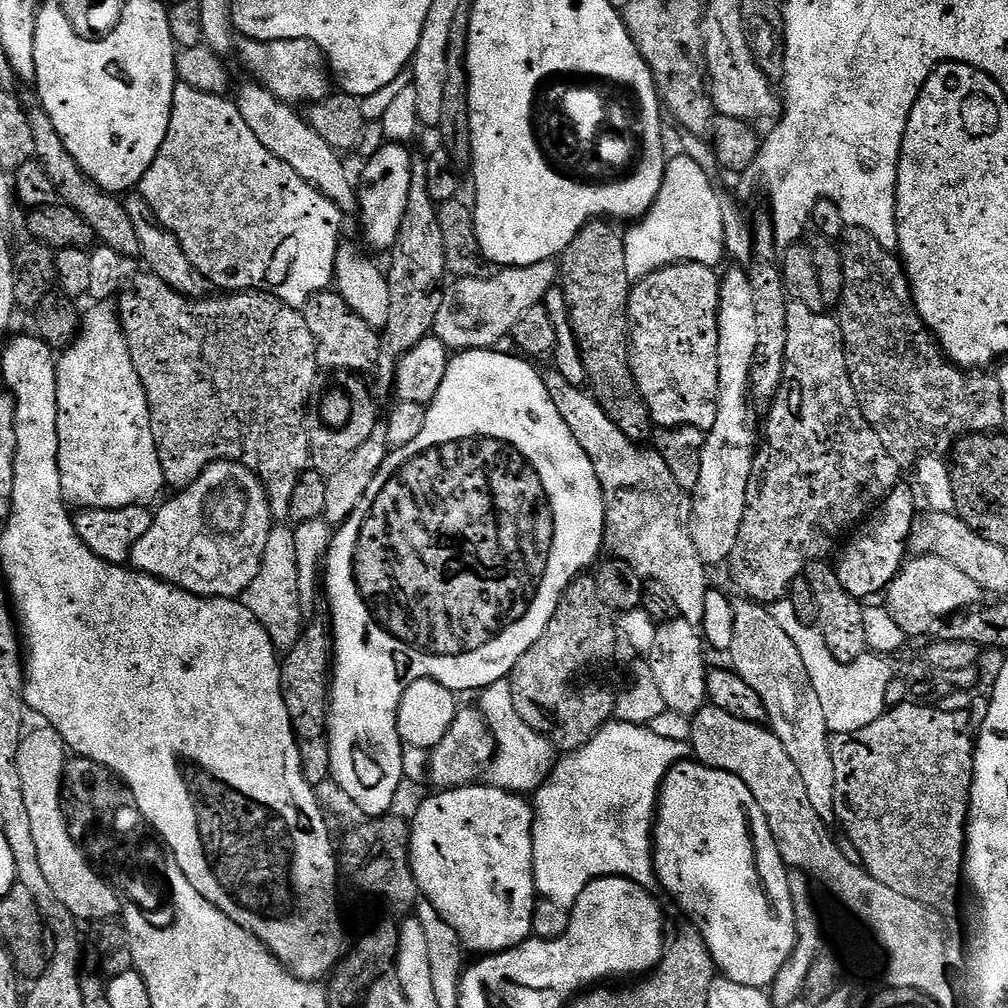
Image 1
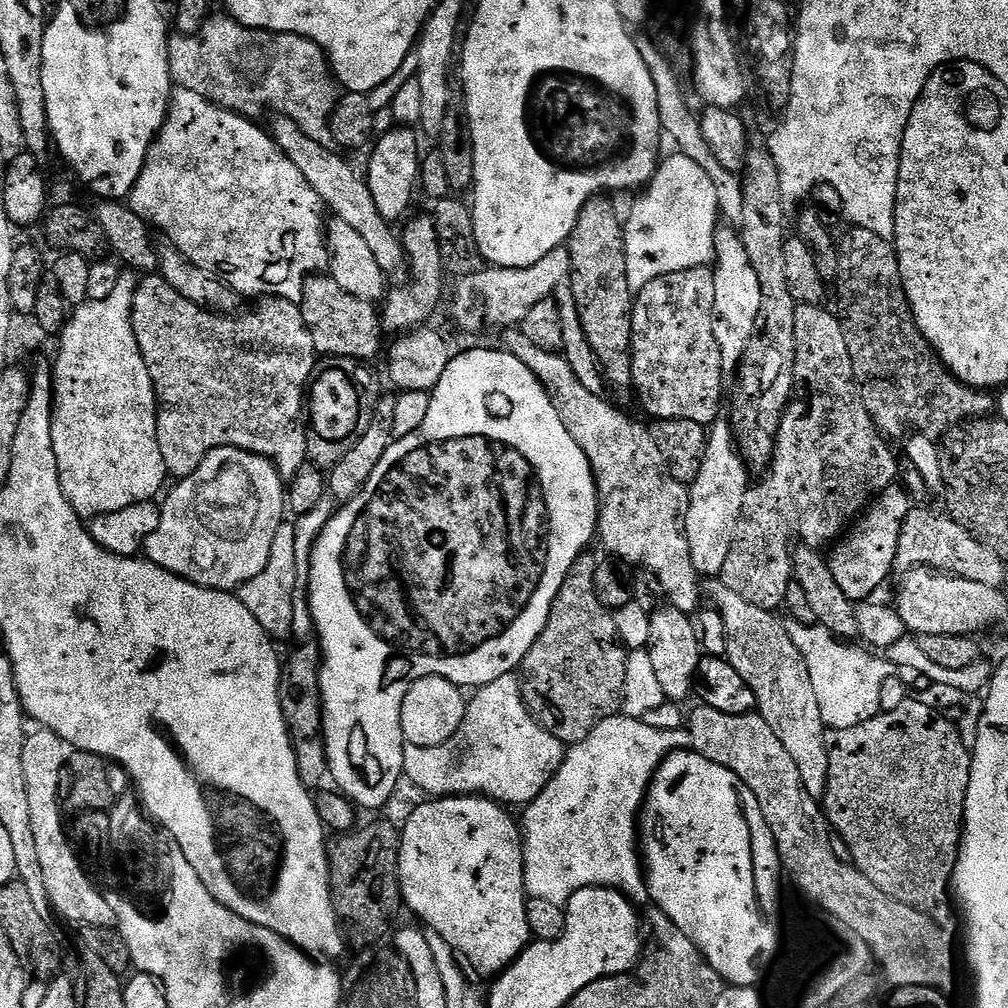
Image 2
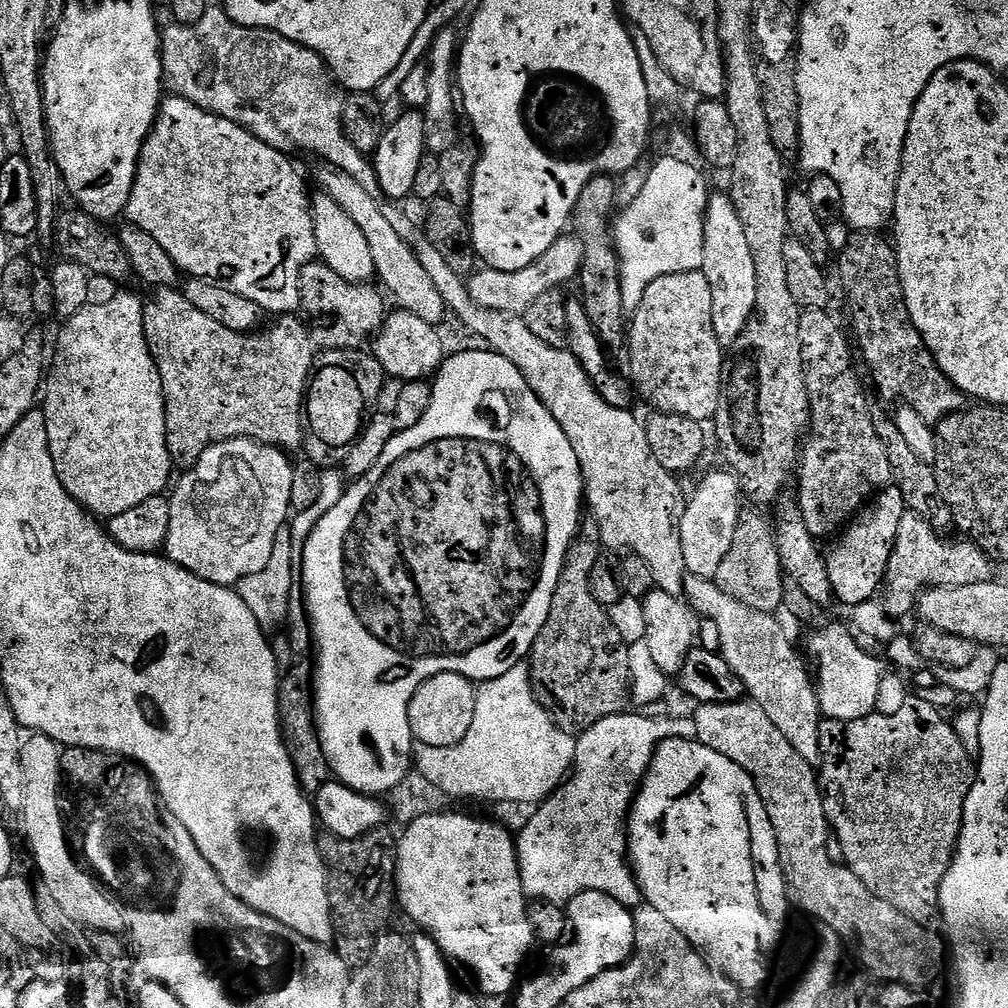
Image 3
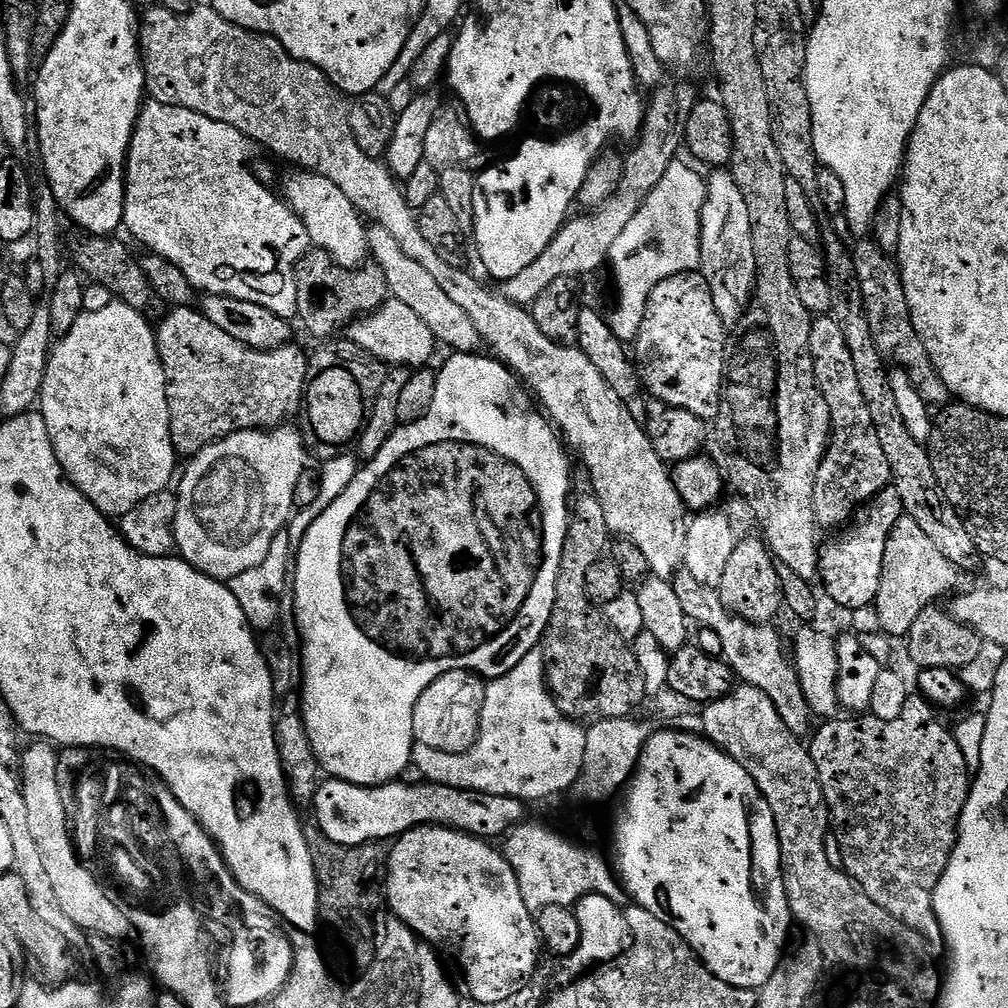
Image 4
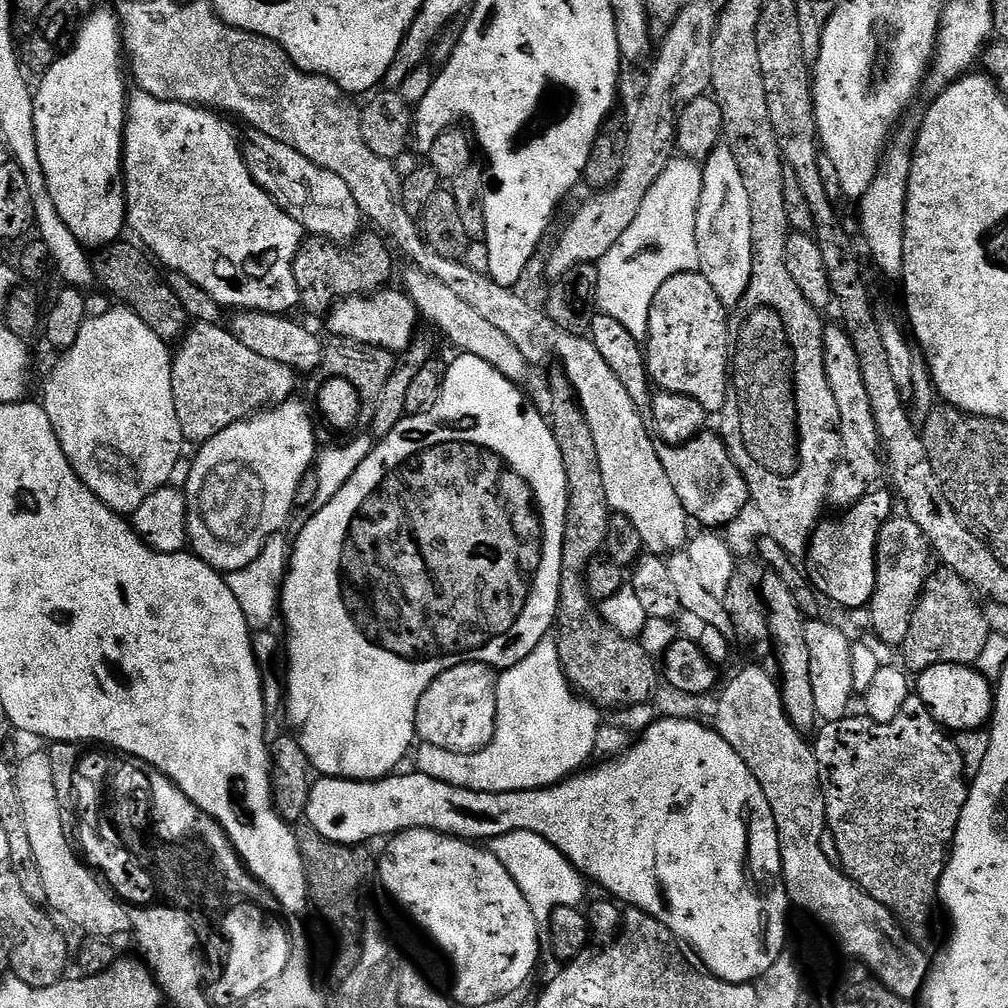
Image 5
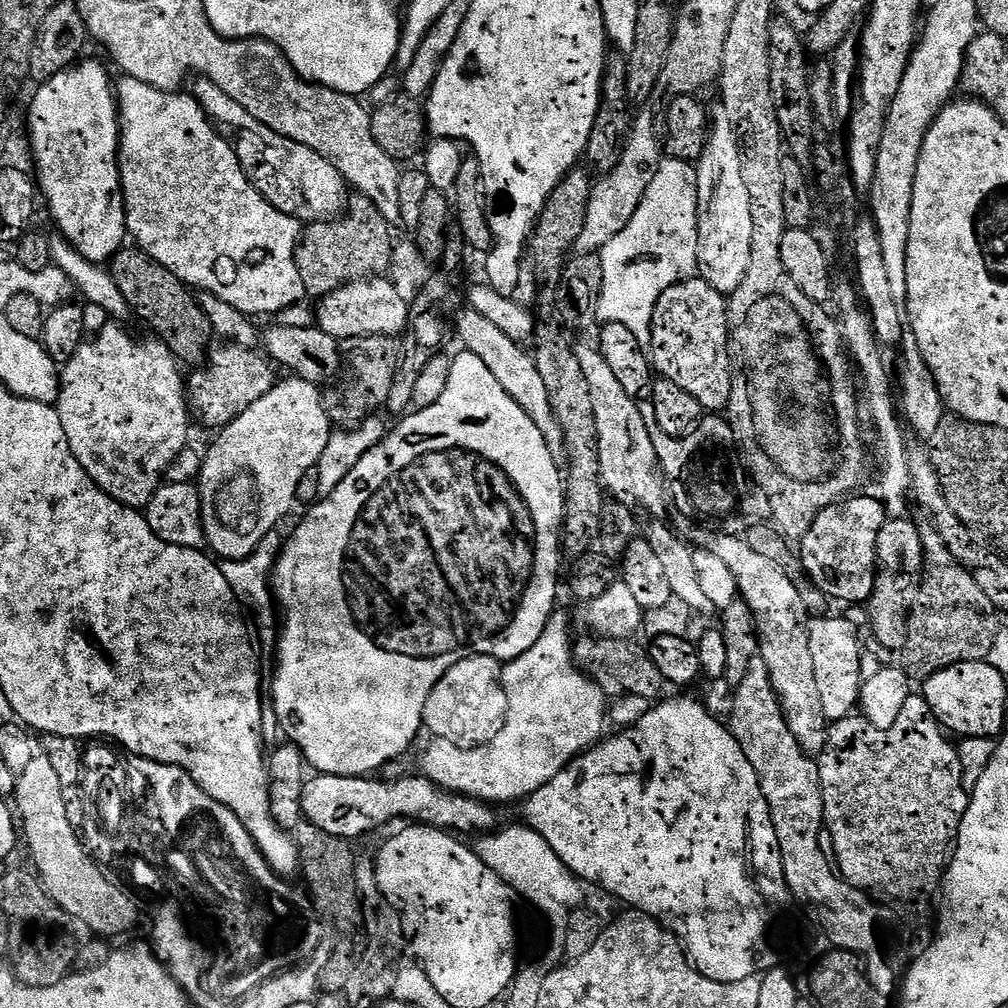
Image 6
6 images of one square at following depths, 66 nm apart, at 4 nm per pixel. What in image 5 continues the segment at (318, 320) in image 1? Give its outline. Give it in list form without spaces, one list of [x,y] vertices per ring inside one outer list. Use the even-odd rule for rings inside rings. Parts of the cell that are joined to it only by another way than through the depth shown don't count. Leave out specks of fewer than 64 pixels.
[[[372,230],[357,236],[347,246],[324,240],[321,236],[308,236],[292,263],[294,282],[300,291],[299,307],[312,316],[323,317],[337,302],[347,300],[349,296],[370,296],[381,291],[392,276],[391,251],[385,237]]]

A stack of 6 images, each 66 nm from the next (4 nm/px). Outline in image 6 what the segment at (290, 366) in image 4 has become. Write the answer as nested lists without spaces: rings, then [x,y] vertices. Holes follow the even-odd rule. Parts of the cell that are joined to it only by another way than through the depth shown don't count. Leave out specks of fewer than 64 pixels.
[[[231,342],[219,346],[221,348],[213,347],[207,353],[206,363],[197,367],[191,373],[193,376],[188,376],[186,380],[186,395],[191,411],[195,415],[197,412],[201,422],[213,430],[225,428],[234,422],[234,418],[238,418],[238,414],[250,410],[250,406],[267,394],[278,380],[278,376],[272,373],[273,365],[259,351]]]

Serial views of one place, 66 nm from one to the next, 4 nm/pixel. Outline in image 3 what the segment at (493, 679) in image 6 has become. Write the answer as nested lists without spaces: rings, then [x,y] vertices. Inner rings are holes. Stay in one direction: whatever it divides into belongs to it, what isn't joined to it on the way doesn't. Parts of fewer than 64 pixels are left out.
[[[447,672],[430,678],[408,703],[413,741],[426,746],[454,746],[462,742],[466,730],[470,730],[470,722],[474,722],[476,689],[477,685],[462,674]]]

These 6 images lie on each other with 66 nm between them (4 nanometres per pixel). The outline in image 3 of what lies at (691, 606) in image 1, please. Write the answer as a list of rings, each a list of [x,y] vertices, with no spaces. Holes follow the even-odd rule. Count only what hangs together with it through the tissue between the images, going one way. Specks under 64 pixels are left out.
[[[388,202],[383,205],[384,213],[390,226],[394,226],[395,232],[402,237],[402,242],[406,242],[414,250],[418,262],[422,262],[422,270],[430,274],[430,282],[434,282],[434,288],[438,294],[442,294],[442,302],[449,313],[452,312],[473,332],[476,336],[481,336],[485,340],[487,347],[496,352],[502,358],[514,362],[526,378],[530,390],[554,414],[558,426],[570,438],[570,446],[574,446],[574,455],[580,463],[580,473],[584,479],[584,499],[586,508],[590,511],[591,519],[596,521],[600,531],[600,543],[605,549],[625,548],[625,553],[642,558],[646,566],[654,574],[654,582],[659,591],[671,596],[683,597],[684,577],[688,567],[682,558],[682,538],[680,537],[680,523],[684,517],[686,507],[686,492],[680,489],[680,484],[675,475],[667,472],[654,458],[654,450],[650,450],[650,442],[646,442],[644,425],[638,419],[632,417],[633,413],[626,409],[619,409],[612,406],[602,398],[602,394],[596,389],[591,377],[588,376],[579,360],[568,348],[555,348],[546,346],[542,338],[538,338],[530,331],[530,326],[525,322],[523,315],[510,312],[499,312],[490,310],[486,306],[478,306],[468,289],[468,281],[465,277],[459,276],[450,265],[444,261],[442,254],[438,254],[438,249],[428,240],[428,237],[421,225],[416,224],[403,212],[403,207],[395,203]]]

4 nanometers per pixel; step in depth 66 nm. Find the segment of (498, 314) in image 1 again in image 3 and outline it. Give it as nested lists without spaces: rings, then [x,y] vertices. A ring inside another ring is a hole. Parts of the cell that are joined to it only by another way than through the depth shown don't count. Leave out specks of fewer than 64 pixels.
[[[565,234],[557,238],[554,246],[550,246],[550,250],[542,254],[542,258],[530,262],[530,266],[522,266],[522,270],[503,272],[487,266],[481,267],[467,277],[468,289],[478,306],[486,306],[499,312],[523,314],[539,296],[546,294],[546,290],[563,289],[564,284],[571,280],[573,283],[580,275],[583,257],[584,248],[579,240],[575,235]]]

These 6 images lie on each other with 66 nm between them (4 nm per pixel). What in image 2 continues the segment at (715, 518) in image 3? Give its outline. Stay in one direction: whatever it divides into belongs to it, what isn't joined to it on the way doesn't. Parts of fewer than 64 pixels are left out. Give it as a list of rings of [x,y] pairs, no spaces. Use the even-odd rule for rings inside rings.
[[[717,419],[711,425],[708,434],[708,445],[702,462],[702,470],[698,470],[698,478],[690,485],[688,493],[688,513],[686,514],[686,538],[690,542],[690,558],[694,562],[694,570],[701,577],[719,577],[722,566],[726,566],[726,557],[730,554],[730,546],[734,542],[736,523],[742,514],[742,502],[750,487],[749,469],[736,447],[736,439],[732,437],[732,425],[727,419]]]

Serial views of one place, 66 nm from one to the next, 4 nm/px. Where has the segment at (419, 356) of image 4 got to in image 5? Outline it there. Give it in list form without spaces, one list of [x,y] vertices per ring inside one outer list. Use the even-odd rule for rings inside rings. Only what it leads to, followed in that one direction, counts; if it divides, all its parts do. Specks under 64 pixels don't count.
[[[388,291],[373,292],[370,296],[349,296],[347,300],[337,302],[326,316],[328,328],[333,332],[331,335],[341,340],[353,340],[375,348],[385,348],[393,354],[405,352],[417,335],[418,313],[407,292]]]

